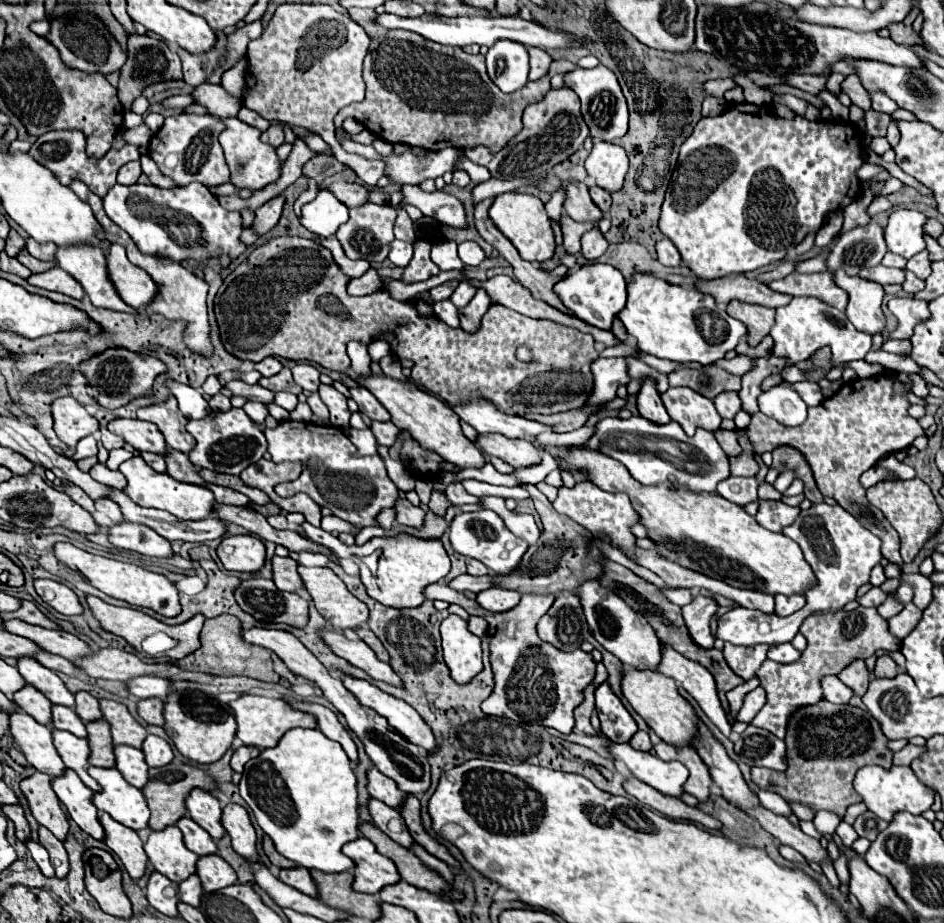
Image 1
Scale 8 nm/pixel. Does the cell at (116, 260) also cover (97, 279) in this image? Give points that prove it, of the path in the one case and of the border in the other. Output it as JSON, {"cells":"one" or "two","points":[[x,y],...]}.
{"cells":"two","points":[[105,253],[107,274],[115,285],[119,298],[127,306],[131,306],[131,308],[138,311]]}

